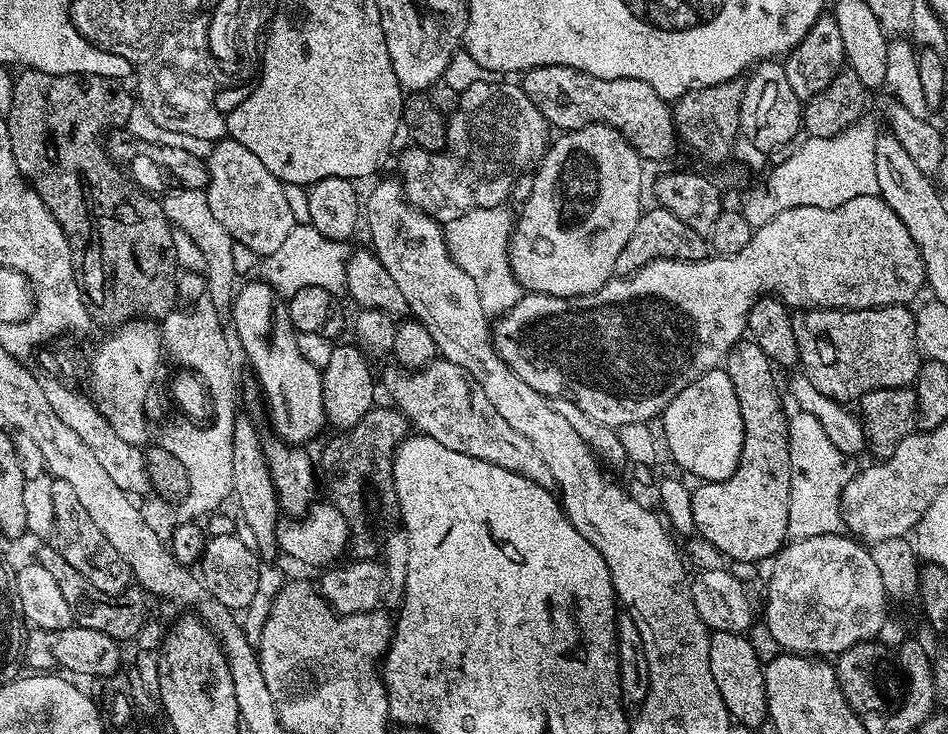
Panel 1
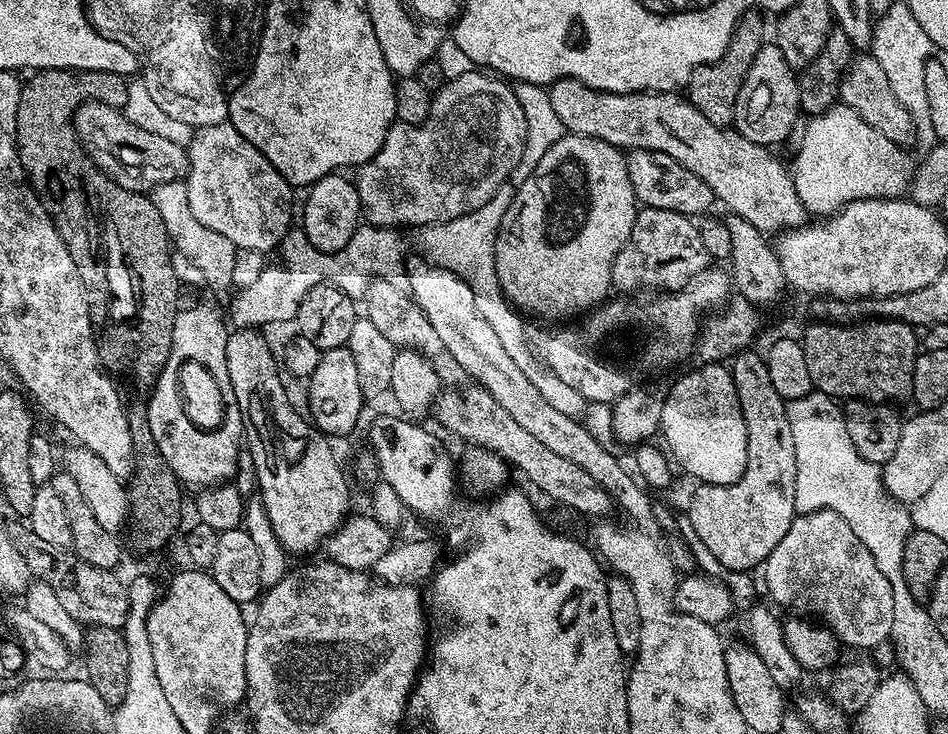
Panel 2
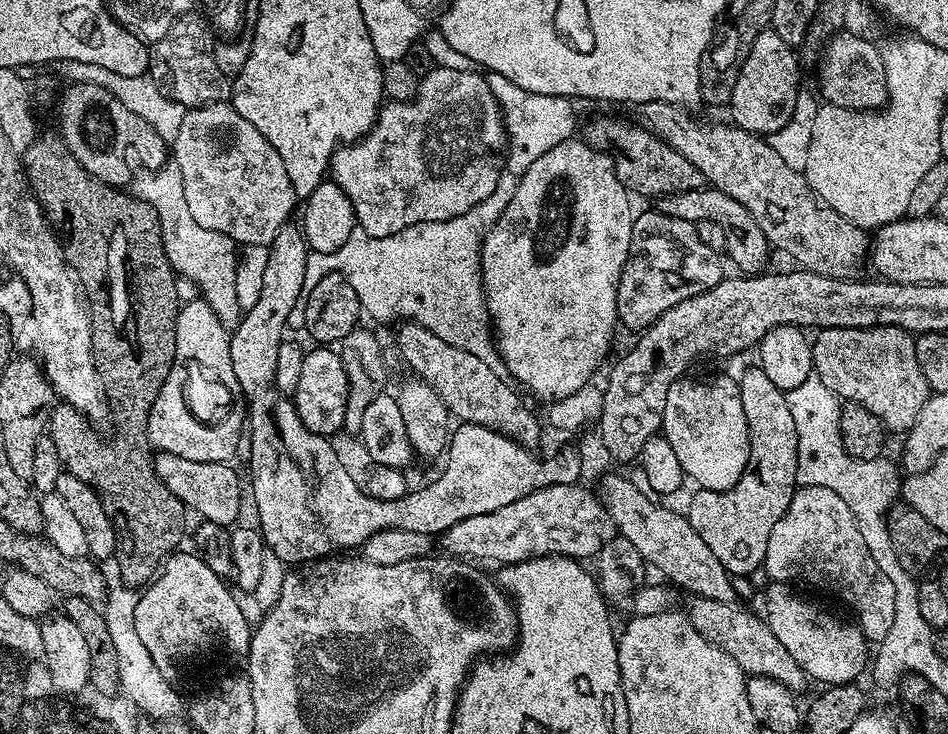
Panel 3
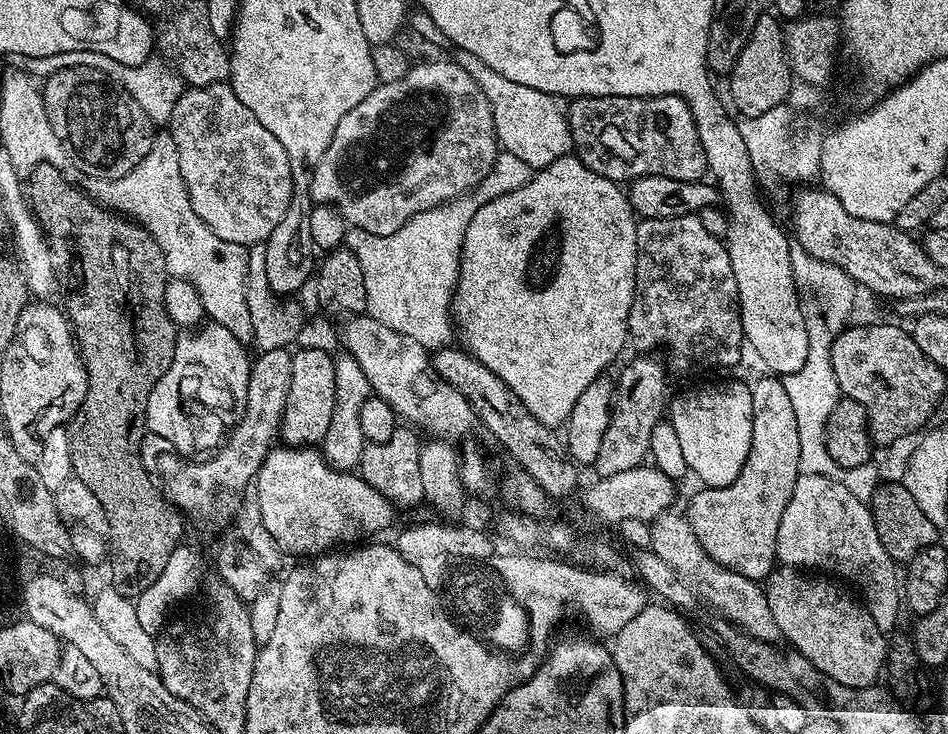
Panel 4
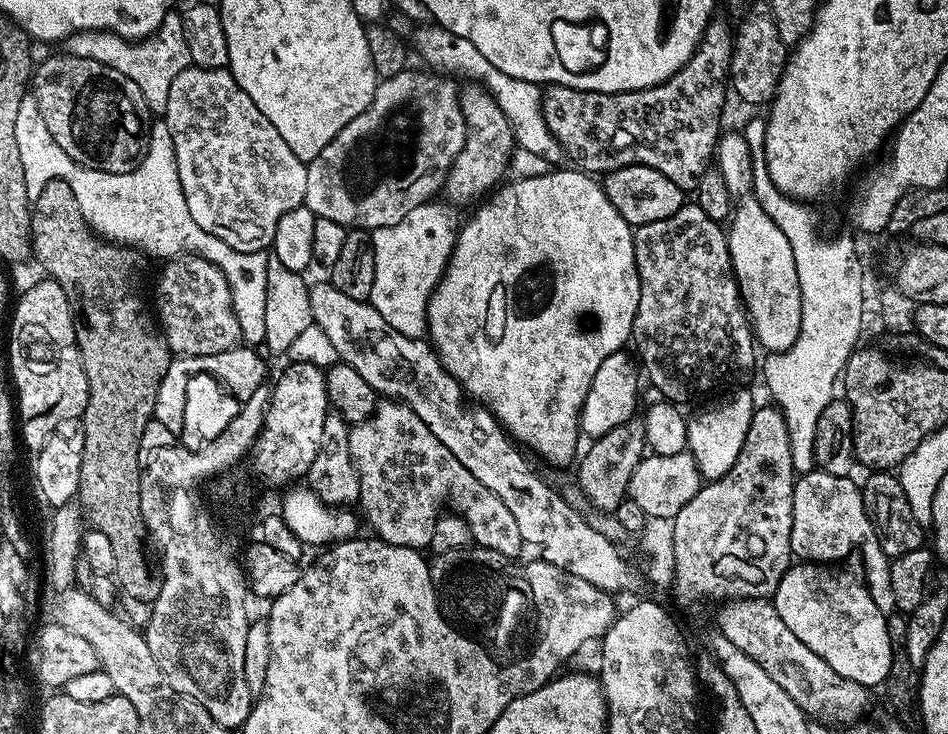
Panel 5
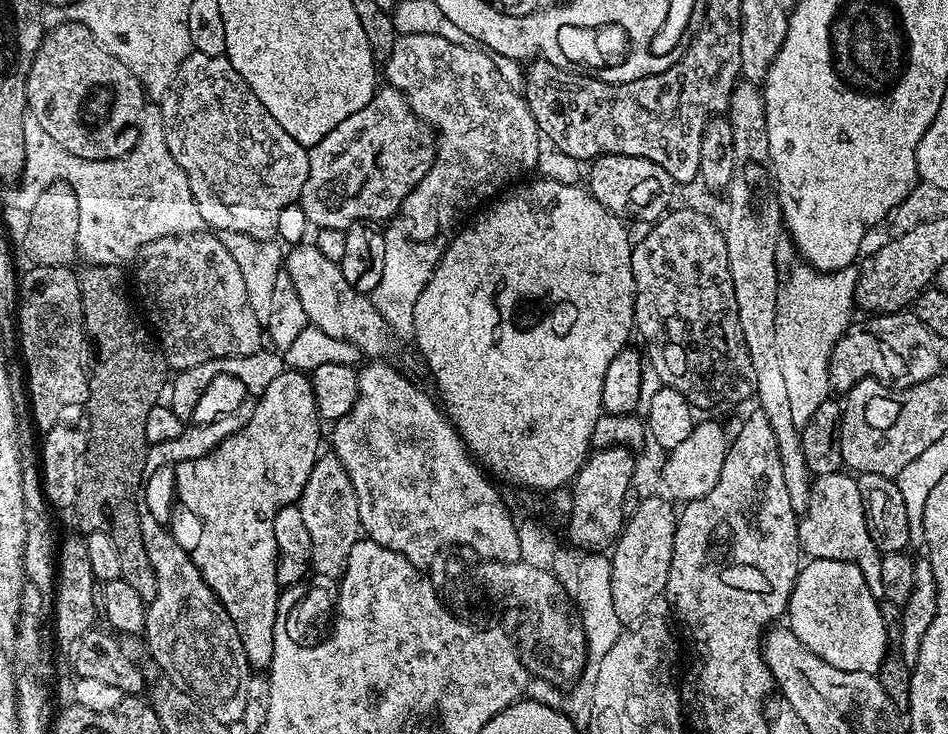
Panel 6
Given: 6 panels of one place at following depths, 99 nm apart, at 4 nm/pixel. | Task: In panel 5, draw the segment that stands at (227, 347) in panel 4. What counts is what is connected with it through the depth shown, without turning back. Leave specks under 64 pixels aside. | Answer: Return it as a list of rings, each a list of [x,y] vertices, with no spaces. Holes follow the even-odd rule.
[[[237,346],[220,354],[206,354],[205,356],[176,356],[172,365],[166,370],[166,378],[162,378],[162,386],[158,386],[158,398],[154,398],[153,417],[162,422],[167,429],[180,433],[180,408],[184,408],[184,386],[192,368],[208,368],[209,372],[216,372],[220,380],[228,380],[228,384],[236,384],[236,392],[240,392],[241,402],[248,400],[258,386],[266,382],[268,368],[259,356],[257,349],[252,346]]]

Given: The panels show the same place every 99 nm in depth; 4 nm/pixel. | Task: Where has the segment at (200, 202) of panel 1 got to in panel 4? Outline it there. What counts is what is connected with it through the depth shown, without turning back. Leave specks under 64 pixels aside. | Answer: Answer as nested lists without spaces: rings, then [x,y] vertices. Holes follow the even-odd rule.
[[[157,131],[153,135],[150,154],[146,154],[130,174],[122,174],[122,178],[113,180],[84,176],[82,187],[93,200],[136,221],[148,231],[166,258],[169,277],[185,280],[194,286],[211,323],[226,326],[226,330],[239,340],[248,342],[253,339],[254,325],[247,305],[248,248],[218,238],[218,234],[194,214],[182,178],[182,166],[178,166],[178,146],[174,146],[171,131]]]

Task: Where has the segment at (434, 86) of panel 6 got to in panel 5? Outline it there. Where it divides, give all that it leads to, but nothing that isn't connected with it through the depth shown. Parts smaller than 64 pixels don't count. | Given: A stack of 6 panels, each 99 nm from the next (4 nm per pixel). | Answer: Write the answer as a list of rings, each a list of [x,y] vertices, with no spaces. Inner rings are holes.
[[[475,82],[469,83],[467,86],[469,88],[465,87],[460,93],[464,124],[468,128],[466,142],[462,146],[458,158],[454,158],[442,189],[443,195],[448,195],[445,196],[447,203],[453,206],[468,204],[471,200],[476,199],[479,201],[485,194],[491,193],[497,187],[500,182],[498,180],[504,172],[506,174],[509,171],[514,147],[512,127],[506,114],[502,114],[498,102],[483,86]]]

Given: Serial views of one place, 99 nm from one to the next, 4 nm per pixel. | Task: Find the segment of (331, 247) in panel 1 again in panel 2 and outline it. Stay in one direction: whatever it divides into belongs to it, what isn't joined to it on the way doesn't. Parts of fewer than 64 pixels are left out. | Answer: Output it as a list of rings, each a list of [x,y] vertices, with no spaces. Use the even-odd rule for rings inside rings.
[[[360,226],[341,252],[330,254],[316,252],[303,230],[289,231],[282,245],[284,265],[269,263],[262,270],[258,281],[260,296],[252,296],[248,300],[247,323],[252,326],[264,326],[260,324],[272,324],[275,320],[295,321],[296,311],[304,295],[315,284],[325,282],[338,286],[350,299],[363,301],[366,286],[375,273],[372,271],[376,268],[376,256],[385,256],[388,260],[399,258],[400,240],[396,235],[390,228]]]

